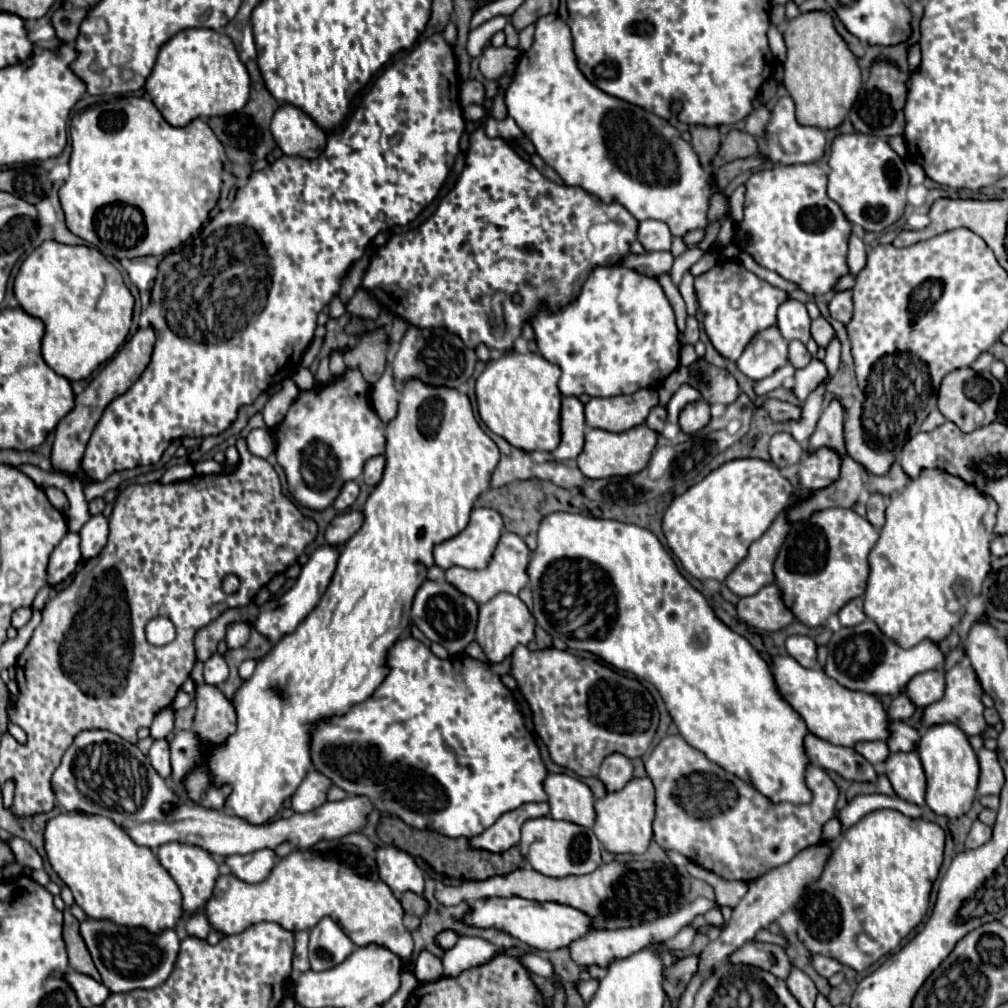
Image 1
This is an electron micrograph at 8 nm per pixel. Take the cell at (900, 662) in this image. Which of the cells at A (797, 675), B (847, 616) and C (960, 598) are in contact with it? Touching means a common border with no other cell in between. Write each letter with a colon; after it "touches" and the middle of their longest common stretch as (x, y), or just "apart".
A: touches (846, 686)
B: touches (852, 626)
C: touches (896, 642)

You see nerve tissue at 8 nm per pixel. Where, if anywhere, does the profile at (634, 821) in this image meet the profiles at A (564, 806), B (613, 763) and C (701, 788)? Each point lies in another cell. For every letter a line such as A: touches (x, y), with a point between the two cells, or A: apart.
A: touches (595, 813)
B: touches (620, 788)
C: touches (654, 804)

